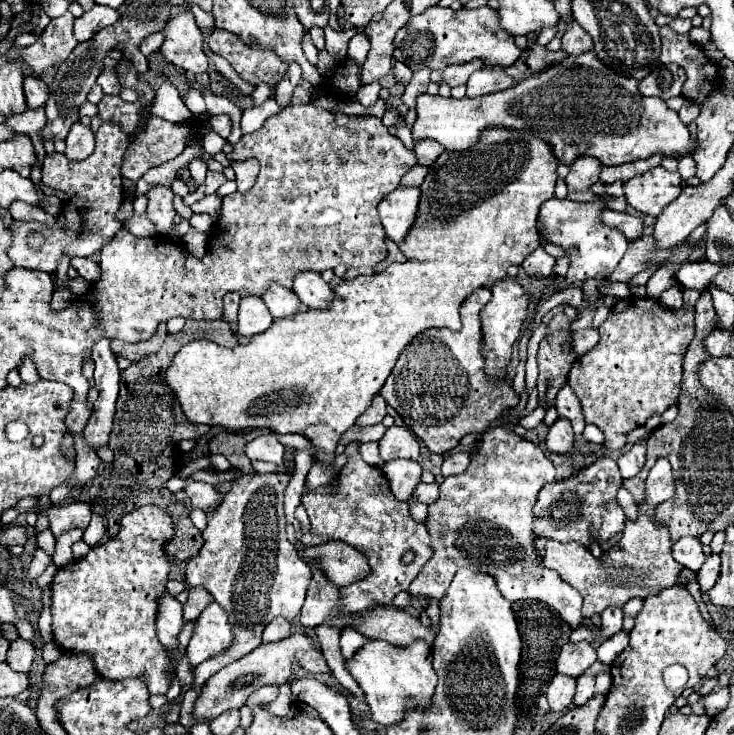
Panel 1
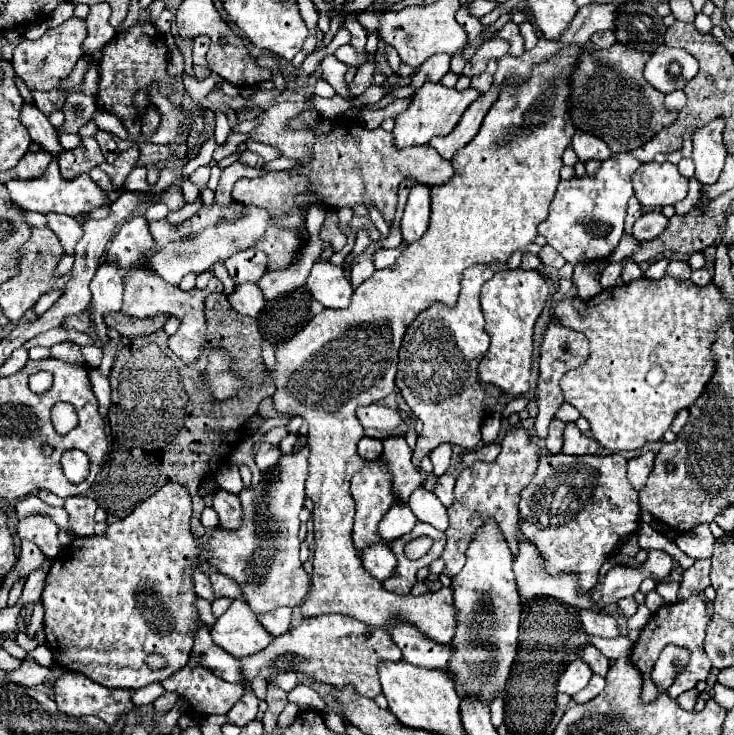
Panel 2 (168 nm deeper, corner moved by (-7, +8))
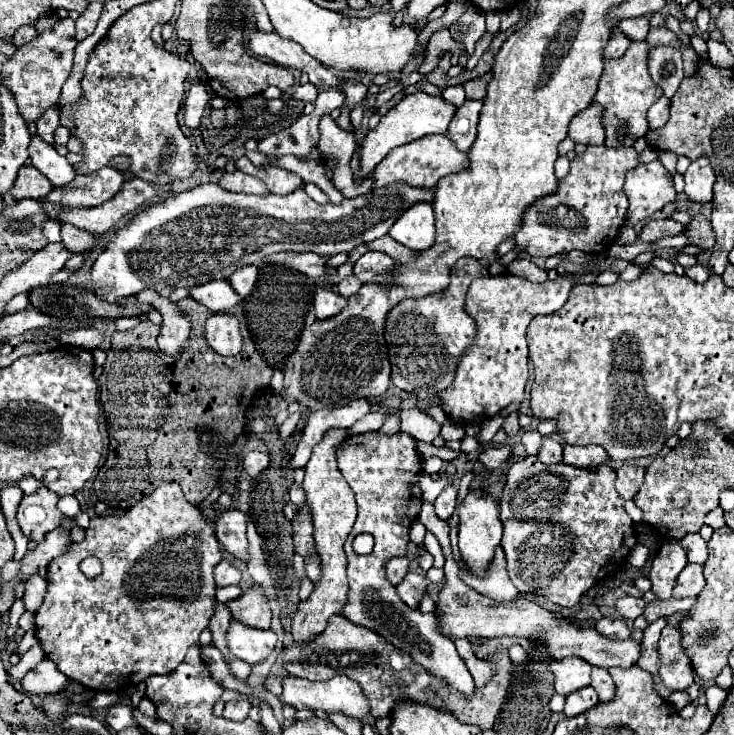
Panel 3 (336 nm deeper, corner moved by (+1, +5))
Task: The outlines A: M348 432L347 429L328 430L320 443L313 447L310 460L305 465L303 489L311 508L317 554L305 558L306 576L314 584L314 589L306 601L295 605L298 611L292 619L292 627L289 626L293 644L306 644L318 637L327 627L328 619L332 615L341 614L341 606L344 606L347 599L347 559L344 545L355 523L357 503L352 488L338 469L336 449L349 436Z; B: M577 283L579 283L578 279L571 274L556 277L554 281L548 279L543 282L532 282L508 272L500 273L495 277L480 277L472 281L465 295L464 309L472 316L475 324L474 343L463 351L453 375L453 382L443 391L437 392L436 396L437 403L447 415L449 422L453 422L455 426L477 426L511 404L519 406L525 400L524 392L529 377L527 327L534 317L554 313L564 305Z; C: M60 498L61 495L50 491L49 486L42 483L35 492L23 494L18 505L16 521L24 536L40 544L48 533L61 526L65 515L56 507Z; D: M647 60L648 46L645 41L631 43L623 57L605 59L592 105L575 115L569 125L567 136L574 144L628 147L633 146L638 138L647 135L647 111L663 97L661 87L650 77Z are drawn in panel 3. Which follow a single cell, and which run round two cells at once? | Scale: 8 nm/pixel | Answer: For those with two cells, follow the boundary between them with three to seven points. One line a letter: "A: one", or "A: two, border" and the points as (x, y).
A: two, border (317, 553), (320, 562), (320, 578), (314, 584)
B: one
C: one
D: two, border (593, 103), (598, 103), (603, 108), (601, 120), (605, 144)

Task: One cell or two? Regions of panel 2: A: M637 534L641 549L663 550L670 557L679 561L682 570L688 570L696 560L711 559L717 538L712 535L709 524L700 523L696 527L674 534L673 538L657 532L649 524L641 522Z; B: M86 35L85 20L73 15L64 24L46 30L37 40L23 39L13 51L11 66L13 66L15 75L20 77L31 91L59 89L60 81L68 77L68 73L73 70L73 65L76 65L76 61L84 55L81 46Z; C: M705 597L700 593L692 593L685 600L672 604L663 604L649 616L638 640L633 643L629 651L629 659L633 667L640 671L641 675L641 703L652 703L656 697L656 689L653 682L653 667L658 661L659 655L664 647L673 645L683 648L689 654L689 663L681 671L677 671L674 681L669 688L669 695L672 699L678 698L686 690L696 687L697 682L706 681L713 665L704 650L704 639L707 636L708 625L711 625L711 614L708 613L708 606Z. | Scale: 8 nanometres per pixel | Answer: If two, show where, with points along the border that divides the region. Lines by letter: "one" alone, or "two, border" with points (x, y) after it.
A: two, border (673, 537), (674, 543), (685, 554), (695, 560)
B: one
C: one

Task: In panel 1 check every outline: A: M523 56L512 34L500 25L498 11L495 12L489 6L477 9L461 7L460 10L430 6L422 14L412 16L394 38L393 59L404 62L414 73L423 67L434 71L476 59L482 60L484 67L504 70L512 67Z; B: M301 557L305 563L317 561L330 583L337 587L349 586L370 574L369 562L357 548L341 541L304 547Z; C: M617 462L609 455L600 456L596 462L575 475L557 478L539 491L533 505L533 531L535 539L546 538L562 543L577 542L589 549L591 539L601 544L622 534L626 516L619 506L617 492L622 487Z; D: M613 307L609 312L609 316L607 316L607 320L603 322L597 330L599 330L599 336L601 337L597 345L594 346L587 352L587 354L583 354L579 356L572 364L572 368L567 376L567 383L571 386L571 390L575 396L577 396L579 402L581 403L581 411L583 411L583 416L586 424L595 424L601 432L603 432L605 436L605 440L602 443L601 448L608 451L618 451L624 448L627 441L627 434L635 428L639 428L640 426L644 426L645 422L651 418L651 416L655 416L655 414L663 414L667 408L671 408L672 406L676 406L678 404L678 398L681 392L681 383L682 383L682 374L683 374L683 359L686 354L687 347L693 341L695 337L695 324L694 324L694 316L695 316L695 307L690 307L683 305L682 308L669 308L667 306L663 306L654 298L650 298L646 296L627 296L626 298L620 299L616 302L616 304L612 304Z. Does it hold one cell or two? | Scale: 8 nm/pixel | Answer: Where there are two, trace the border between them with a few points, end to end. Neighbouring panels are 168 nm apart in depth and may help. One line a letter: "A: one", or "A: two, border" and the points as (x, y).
A: one
B: one
C: one
D: one

